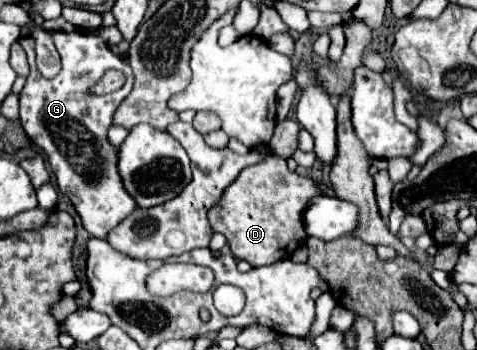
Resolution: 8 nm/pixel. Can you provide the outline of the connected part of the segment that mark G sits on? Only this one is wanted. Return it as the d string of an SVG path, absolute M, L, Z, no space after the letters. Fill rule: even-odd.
M54 33L54 43L60 53L62 69L56 77L46 79L40 75L34 63L34 37L20 39L30 65L30 75L20 93L20 121L28 137L36 147L40 147L56 173L58 187L68 195L86 227L94 237L106 239L108 231L114 229L124 217L128 217L138 205L122 187L118 175L118 147L108 141L108 127L112 125L114 111L120 107L122 99L130 93L134 75L130 65L110 51L96 35L88 33ZM120 69L126 75L126 85L106 95L88 95L88 89L102 78L106 70Z

